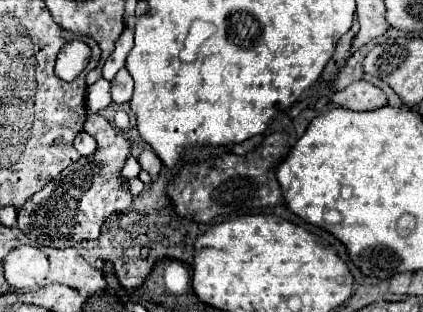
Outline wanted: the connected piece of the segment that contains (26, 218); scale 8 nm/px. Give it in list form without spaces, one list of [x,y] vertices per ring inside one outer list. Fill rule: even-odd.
[[[91,113],[87,115],[83,129],[95,137],[97,153],[71,163],[47,187],[35,193],[17,213],[17,227],[37,247],[67,247],[67,241],[79,243],[85,239],[97,239],[99,229],[109,215],[131,207],[127,181],[125,185],[119,183],[119,173],[131,153],[131,141],[127,133],[111,127],[105,117]]]

